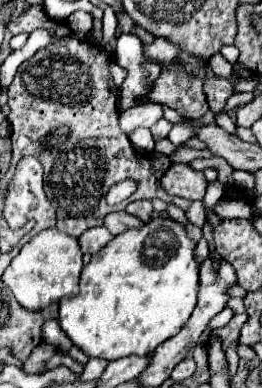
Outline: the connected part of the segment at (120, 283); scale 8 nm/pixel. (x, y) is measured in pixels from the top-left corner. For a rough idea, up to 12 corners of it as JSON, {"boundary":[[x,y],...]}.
{"boundary":[[171,218],[115,236],[59,300],[89,358],[147,356],[197,302]]}

